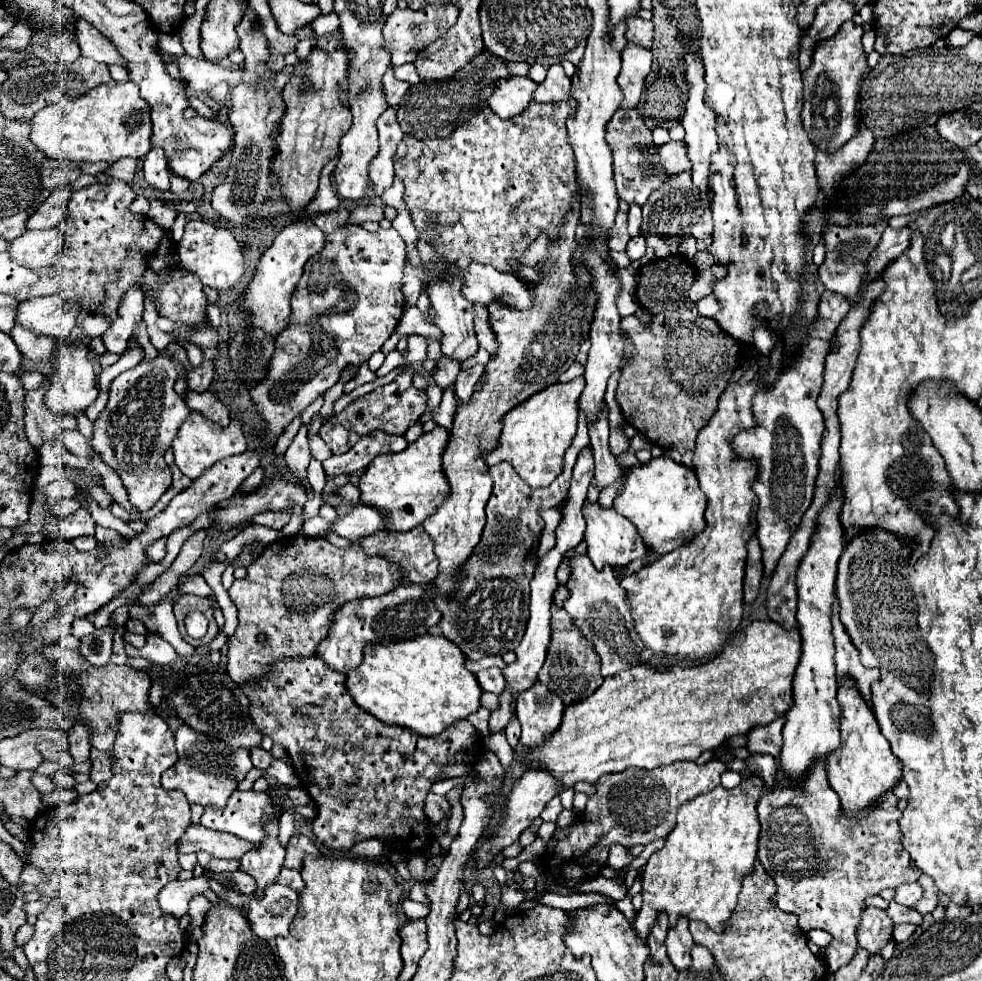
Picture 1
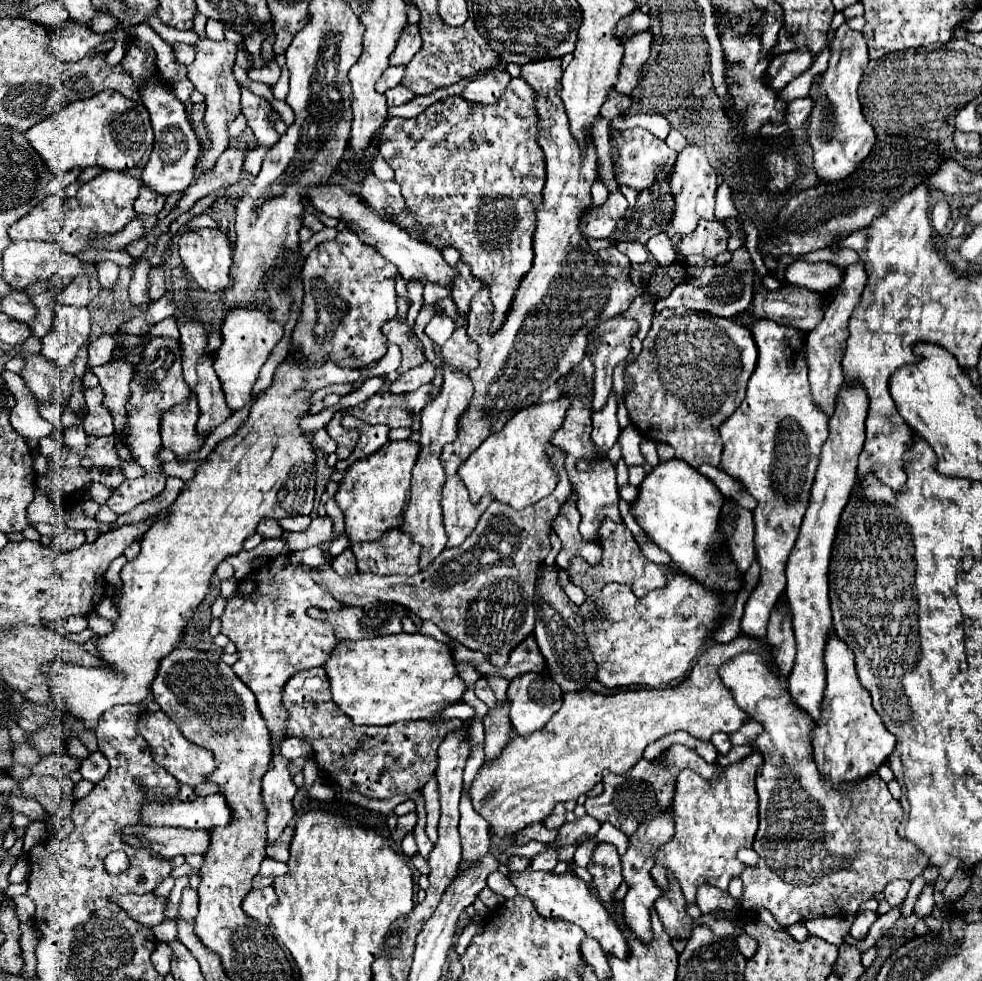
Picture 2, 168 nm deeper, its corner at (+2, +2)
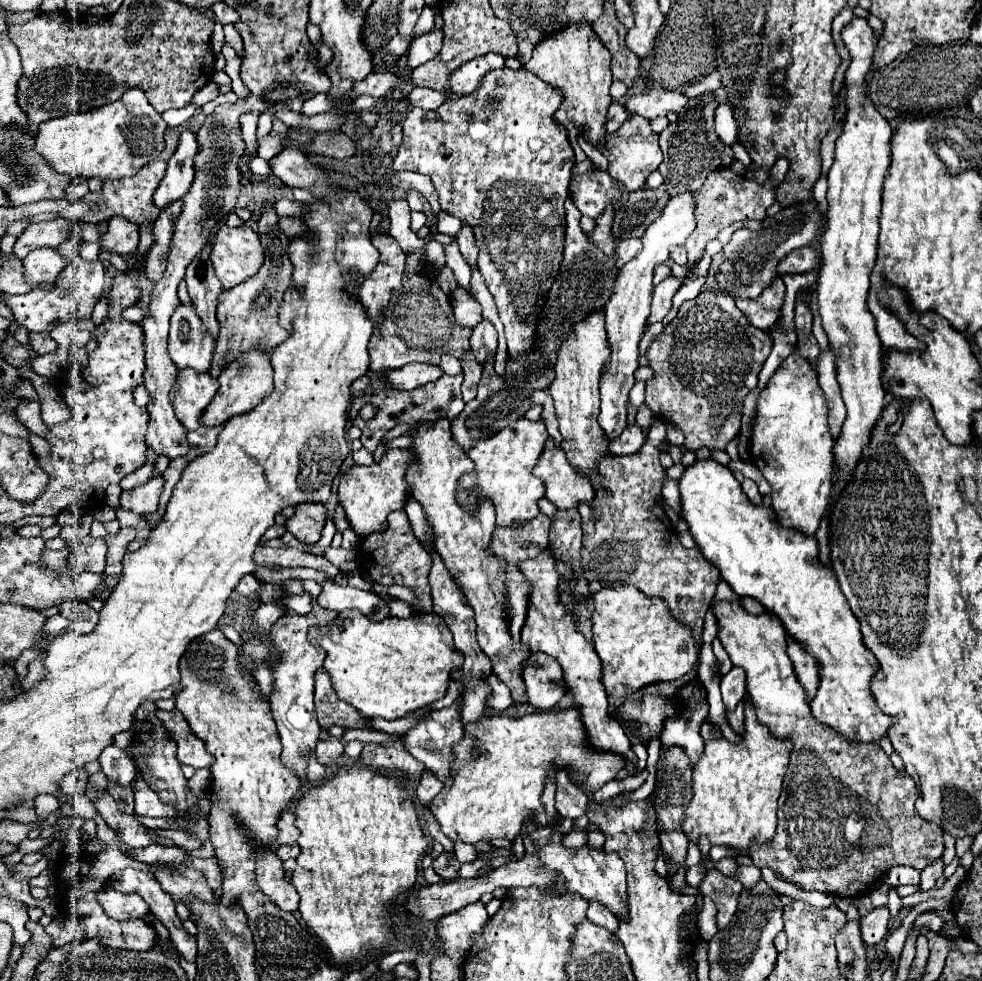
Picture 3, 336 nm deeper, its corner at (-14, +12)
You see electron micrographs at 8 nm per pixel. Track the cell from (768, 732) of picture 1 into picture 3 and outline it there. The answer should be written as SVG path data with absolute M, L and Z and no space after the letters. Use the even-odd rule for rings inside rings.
M740 701L738 707L736 707L736 711L728 713L728 723L730 723L730 727L732 727L736 733L740 733L740 735L746 733L746 729L744 729L744 707L746 707L746 703Z

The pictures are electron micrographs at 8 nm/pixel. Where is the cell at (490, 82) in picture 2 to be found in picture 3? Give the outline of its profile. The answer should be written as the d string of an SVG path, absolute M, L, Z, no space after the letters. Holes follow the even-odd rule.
M496 53L482 55L480 59L472 59L472 63L464 63L464 67L460 67L456 75L452 75L450 91L460 95L470 95L476 91L476 87L480 87L480 81L484 79L486 73L502 67L504 67L504 57Z

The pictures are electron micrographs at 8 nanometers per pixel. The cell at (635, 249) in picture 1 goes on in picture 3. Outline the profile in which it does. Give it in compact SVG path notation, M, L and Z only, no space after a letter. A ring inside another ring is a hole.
M624 239L624 241L620 241L620 245L616 247L616 257L618 257L616 263L618 263L618 267L622 267L630 259L634 259L640 249L642 249L640 239Z

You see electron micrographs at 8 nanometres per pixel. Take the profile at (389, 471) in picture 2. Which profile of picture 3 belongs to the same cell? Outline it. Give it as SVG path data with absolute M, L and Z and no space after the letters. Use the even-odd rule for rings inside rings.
M388 449L386 455L380 459L380 463L352 465L342 475L340 487L338 487L338 499L346 509L352 529L360 537L366 537L374 531L384 531L388 527L386 517L396 509L404 509L412 493L410 483L406 481L406 471L412 463L416 463L414 459L416 455L410 449Z

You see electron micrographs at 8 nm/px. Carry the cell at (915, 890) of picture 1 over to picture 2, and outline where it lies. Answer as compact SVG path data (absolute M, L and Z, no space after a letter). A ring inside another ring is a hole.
M904 879L890 881L884 887L884 899L890 903L890 907L896 907L896 905L900 905L906 899L908 889L910 889L910 881L904 881Z

